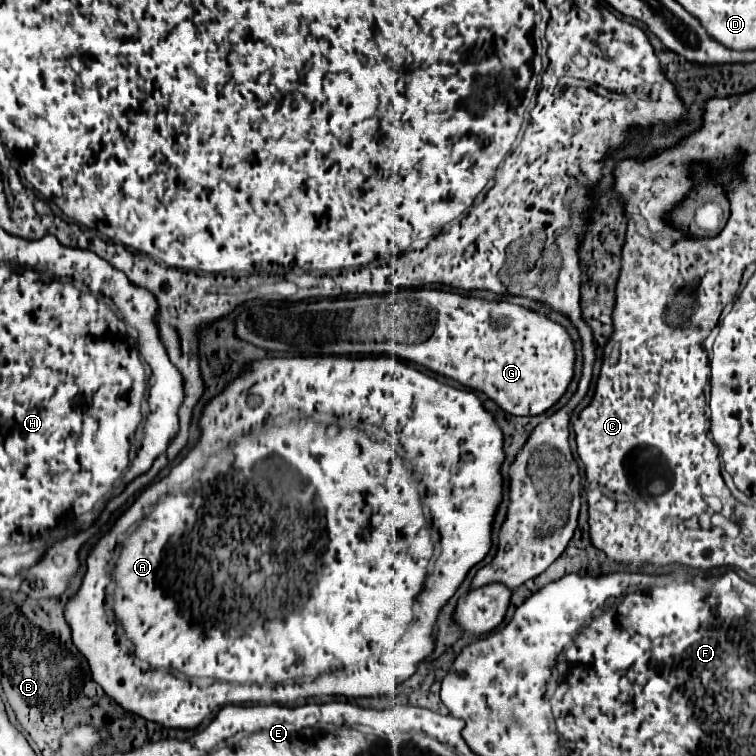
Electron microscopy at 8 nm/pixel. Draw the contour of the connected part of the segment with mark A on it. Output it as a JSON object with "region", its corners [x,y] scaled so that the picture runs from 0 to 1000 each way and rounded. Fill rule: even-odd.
{"region":[[[394,471],[394,474],[349,474],[349,476],[336,476],[336,479],[331,479],[331,484],[325,484],[325,489],[323,489],[323,492],[320,492],[320,497],[315,497],[315,500],[310,500],[310,505],[302,505],[302,508],[299,508],[299,511],[296,511],[296,516],[294,516],[294,519],[291,519],[291,521],[290,521],[290,522],[287,522],[287,524],[286,524],[286,525],[283,525],[283,526],[280,526],[280,529],[278,529],[278,532],[275,532],[275,534],[272,534],[272,537],[270,537],[270,542],[269,542],[269,546],[267,546],[267,550],[266,550],[266,553],[265,553],[265,557],[263,557],[263,563],[265,563],[265,565],[266,565],[266,578],[265,578],[265,583],[262,583],[262,586],[261,586],[261,587],[259,587],[259,589],[258,589],[258,590],[257,590],[257,591],[255,591],[255,593],[254,593],[254,594],[253,594],[253,595],[251,595],[251,597],[250,597],[250,598],[249,598],[249,601],[247,601],[247,602],[246,602],[246,603],[245,603],[245,604],[243,604],[243,606],[242,606],[242,607],[241,607],[241,610],[239,610],[239,611],[238,611],[238,612],[237,612],[237,614],[234,614],[234,615],[230,615],[230,616],[229,616],[229,618],[228,618],[228,619],[226,619],[226,623],[225,623],[225,626],[224,626],[224,628],[221,628],[221,630],[220,630],[220,631],[218,631],[218,632],[216,632],[216,634],[213,634],[213,635],[210,635],[210,636],[206,636],[206,638],[204,638],[204,639],[201,639],[201,640],[198,640],[198,642],[196,642],[196,643],[194,643],[194,644],[193,644],[193,646],[192,646],[192,647],[190,647],[190,648],[189,648],[189,649],[188,649],[188,651],[187,651],[187,653],[184,653],[184,655],[183,655],[183,656],[181,656],[181,659],[180,659],[180,660],[179,660],[179,663],[177,663],[177,664],[176,664],[176,667],[175,667],[175,668],[173,668],[173,669],[172,669],[172,671],[171,671],[171,672],[169,672],[169,673],[168,673],[168,675],[167,675],[167,676],[165,676],[165,677],[164,677],[164,679],[163,679],[163,680],[161,680],[161,681],[160,681],[160,683],[157,683],[157,684],[156,684],[156,685],[155,685],[155,687],[153,687],[153,689],[152,689],[152,692],[151,692],[151,693],[149,693],[149,696],[148,696],[148,698],[147,698],[147,700],[146,700],[146,701],[144,701],[144,702],[142,702],[142,704],[140,704],[140,705],[139,705],[139,706],[138,706],[138,708],[136,708],[136,709],[135,709],[135,712],[134,712],[134,713],[132,713],[132,714],[131,714],[131,716],[130,716],[130,718],[128,718],[128,720],[127,720],[127,722],[124,722],[124,725],[122,725],[122,730],[119,730],[119,735],[116,735],[116,738],[114,738],[114,759],[111,759],[111,765],[108,765],[108,775],[106,775],[106,778],[103,778],[103,783],[101,783],[101,788],[98,788],[98,791],[93,791],[93,794],[90,794],[90,796],[87,796],[87,807],[85,807],[85,812],[87,812],[87,823],[90,823],[90,828],[93,828],[93,833],[95,833],[95,849],[98,849],[98,854],[101,854],[101,857],[103,857],[103,862],[108,862],[108,865],[111,865],[111,870],[114,870],[114,873],[116,873],[116,878],[119,878],[119,889],[122,889],[122,899],[124,899],[124,902],[127,902],[127,905],[130,905],[130,907],[135,907],[135,913],[138,913],[138,915],[140,915],[140,918],[143,918],[143,921],[146,921],[146,923],[148,923],[148,926],[153,926],[153,929],[156,929],[156,931],[159,931],[159,934],[161,934],[161,937],[164,937],[164,939],[167,939],[167,942],[175,942],[175,944],[183,944],[183,947],[188,947],[188,950],[193,950],[193,952],[201,952],[201,955],[209,955],[209,958],[214,958],[214,960],[220,960],[220,963],[233,963],[233,966],[257,966],[257,963],[259,963],[259,960],[265,960],[265,958],[267,958],[267,952],[270,952],[270,950],[272,950],[272,947],[278,947],[278,944],[283,944],[283,942],[288,942],[288,937],[294,937],[294,934],[302,934],[302,931],[325,931],[325,929],[341,929],[341,931],[362,931],[362,929],[368,929],[368,931],[384,931],[384,929],[392,929],[392,926],[399,926],[399,923],[410,923],[410,921],[423,921],[423,918],[431,918],[431,921],[463,921],[463,923],[497,923],[497,921],[521,921],[521,918],[524,918],[524,907],[529,907],[529,905],[532,905],[532,902],[537,902],[537,899],[540,899],[540,897],[542,897],[542,894],[545,894],[545,892],[548,892],[548,889],[550,889],[550,886],[553,886],[553,878],[556,878],[556,876],[561,876],[561,873],[563,873],[563,870],[566,870],[566,868],[569,868],[569,865],[571,865],[571,860],[574,860],[574,852],[577,852],[577,849],[574,849],[574,825],[577,825],[577,820],[579,820],[579,812],[582,812],[582,807],[585,807],[585,802],[587,802],[587,799],[590,799],[590,796],[593,796],[593,794],[595,794],[595,791],[598,791],[598,788],[601,788],[601,783],[603,783],[603,780],[606,780],[606,778],[608,778],[608,772],[611,772],[611,770],[614,770],[614,765],[616,765],[616,759],[619,759],[619,757],[622,757],[622,751],[624,751],[624,749],[630,749],[630,746],[632,746],[632,743],[638,743],[638,741],[640,741],[640,738],[643,738],[643,735],[646,735],[646,730],[648,730],[648,725],[651,725],[651,693],[653,693],[653,680],[656,680],[656,672],[659,672],[659,667],[661,667],[661,661],[664,661],[664,619],[661,619],[661,616],[664,616],[664,611],[667,611],[667,606],[669,606],[669,598],[667,598],[667,574],[664,574],[664,569],[661,569],[661,563],[659,563],[659,558],[656,558],[656,553],[653,553],[653,550],[651,550],[651,548],[648,548],[648,545],[646,545],[646,542],[643,542],[643,540],[640,540],[640,537],[638,537],[638,532],[635,532],[635,526],[632,526],[632,524],[630,524],[630,521],[627,521],[627,519],[622,519],[622,516],[606,516],[606,513],[598,513],[598,511],[593,511],[593,508],[585,508],[585,505],[579,505],[579,503],[577,503],[577,500],[571,500],[571,497],[566,497],[566,495],[561,495],[561,492],[556,492],[556,489],[550,489],[550,487],[542,487],[542,484],[537,484],[537,481],[532,481],[532,479],[529,479],[529,476],[526,476],[526,474],[521,474],[521,471],[500,471],[500,472],[481,472],[481,474],[458,474],[458,471],[423,471],[423,474],[421,474],[421,471],[407,471],[407,474],[399,474],[399,471]],[[426,546],[431,546],[431,548],[442,548],[442,550],[443,550],[443,553],[444,553],[444,554],[446,554],[446,558],[440,558],[440,560],[438,560],[438,561],[429,561],[429,560],[427,560],[427,557],[429,557],[429,554],[430,554],[430,552],[429,552],[429,548],[426,548]],[[447,550],[450,550],[450,553],[455,553],[455,556],[458,556],[458,558],[463,558],[463,563],[451,563],[451,562],[450,562],[450,561],[448,561],[448,560],[447,560]],[[476,558],[479,558],[479,561],[484,561],[484,558],[487,558],[487,561],[519,561],[519,571],[521,571],[521,574],[529,574],[529,585],[532,585],[532,590],[534,590],[534,593],[537,593],[537,612],[538,612],[538,614],[541,614],[541,616],[542,616],[542,618],[544,618],[544,620],[545,620],[545,622],[548,622],[548,627],[550,627],[550,630],[553,630],[553,632],[550,632],[550,631],[549,631],[549,630],[545,630],[545,622],[542,622],[542,619],[537,619],[537,616],[534,616],[534,608],[532,608],[532,606],[526,606],[526,601],[524,601],[524,595],[521,595],[521,593],[519,593],[519,587],[516,587],[516,585],[497,585],[497,582],[495,582],[495,585],[492,585],[492,579],[489,579],[489,577],[487,577],[487,574],[484,574],[484,571],[481,571],[481,569],[479,569],[479,566],[474,566],[474,563],[471,563],[471,561],[476,561]],[[548,632],[549,632],[549,634],[550,634],[550,635],[552,635],[552,636],[553,636],[553,638],[554,638],[554,639],[556,639],[556,640],[557,640],[557,639],[558,639],[558,638],[561,638],[561,640],[563,640],[563,644],[562,644],[562,647],[561,647],[561,649],[560,649],[560,651],[558,651],[558,653],[556,653],[556,643],[553,643],[553,638],[548,638]],[[225,652],[231,652],[231,653],[233,653],[233,655],[234,655],[234,661],[226,661],[226,663],[229,663],[229,685],[228,685],[228,688],[225,688],[225,685],[220,685],[220,683],[217,683],[217,685],[209,685],[209,683],[206,683],[206,685],[204,685],[204,675],[201,675],[201,677],[198,677],[198,680],[193,680],[193,683],[190,683],[190,673],[192,673],[192,672],[202,672],[202,671],[205,671],[205,668],[206,668],[206,675],[209,675],[209,672],[212,672],[212,664],[209,664],[209,663],[210,663],[210,661],[213,661],[213,660],[214,660],[214,659],[216,659],[216,663],[217,663],[217,657],[218,657],[218,656],[220,656],[220,655],[221,655],[221,653],[225,653]],[[578,701],[579,701],[579,704],[582,704],[582,722],[585,722],[585,733],[582,733],[582,738],[579,738],[579,743],[577,743],[577,749],[575,749],[575,747],[571,747],[571,735],[573,735],[573,734],[574,734],[574,730],[575,730],[575,725],[574,725],[574,717],[573,717],[573,714],[571,714],[571,704],[573,704],[573,702],[578,702]],[[147,759],[148,759],[148,765],[151,765],[151,770],[153,770],[153,778],[151,778],[151,783],[148,783],[148,812],[147,812],[147,810],[146,810],[146,808],[144,808],[144,806],[143,806],[143,800],[140,800],[140,790],[142,790],[142,787],[143,787],[143,783],[144,783],[144,780],[146,780],[146,779],[147,779],[147,776],[148,776],[148,775],[149,775],[149,770],[148,770],[148,765],[147,765]],[[548,791],[553,791],[553,796],[556,796],[556,799],[553,799],[553,804],[548,804]],[[151,823],[156,823],[156,828],[159,828],[159,831],[161,831],[161,836],[164,836],[164,839],[167,839],[167,844],[169,844],[169,847],[172,847],[172,849],[175,849],[175,864],[173,864],[173,861],[171,861],[171,862],[169,862],[169,856],[168,856],[168,854],[164,854],[164,852],[165,852],[165,851],[163,851],[163,849],[160,849],[160,848],[159,848],[159,847],[153,847],[153,833],[156,833],[156,828],[153,828],[153,825],[151,825]],[[180,870],[183,870],[183,873],[185,873],[185,876],[193,876],[193,878],[196,878],[196,884],[193,884],[193,881],[188,881],[188,884],[185,884],[185,881],[183,881],[183,878],[180,878],[180,876],[177,876],[177,873],[180,873]],[[267,897],[278,897],[278,899],[286,899],[286,902],[283,902],[283,905],[280,905],[280,907],[275,907],[275,910],[265,910],[265,907],[257,907],[257,905],[254,905],[254,899],[267,899]]]}

